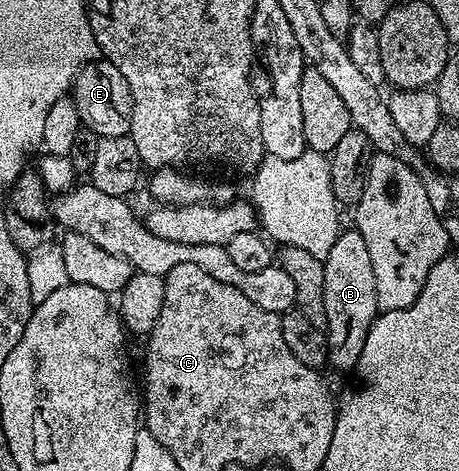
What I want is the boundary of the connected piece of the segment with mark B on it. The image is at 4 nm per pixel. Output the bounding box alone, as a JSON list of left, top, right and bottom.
[322,230,380,369]

